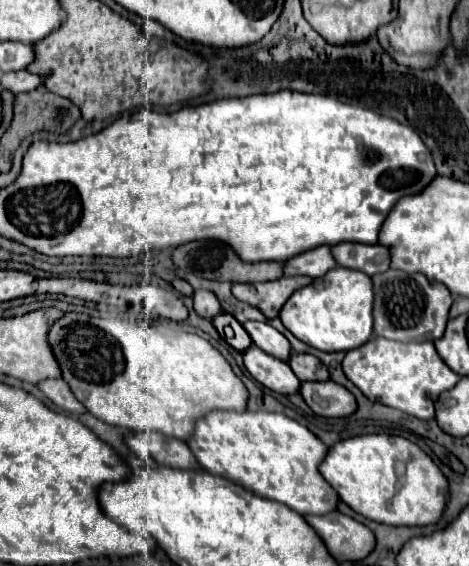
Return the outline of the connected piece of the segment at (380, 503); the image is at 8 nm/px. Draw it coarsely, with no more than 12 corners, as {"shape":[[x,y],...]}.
{"shape":[[398,435],[330,447],[320,473],[356,513],[434,525],[444,473]]}

